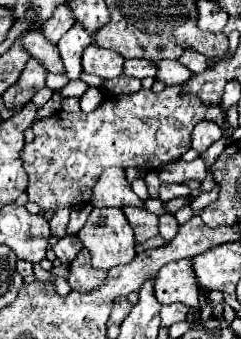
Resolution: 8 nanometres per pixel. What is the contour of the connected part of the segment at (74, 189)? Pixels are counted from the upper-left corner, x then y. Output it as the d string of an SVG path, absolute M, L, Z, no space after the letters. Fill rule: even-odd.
M166 86L160 94L152 90L112 94L90 114L62 112L36 120L32 124L34 140L24 144L20 152L30 180L26 188L28 200L36 202L44 212L88 204L92 188L106 168L158 170L190 150L192 128L204 118L224 128L224 110L220 106L208 106L178 94L180 86Z

